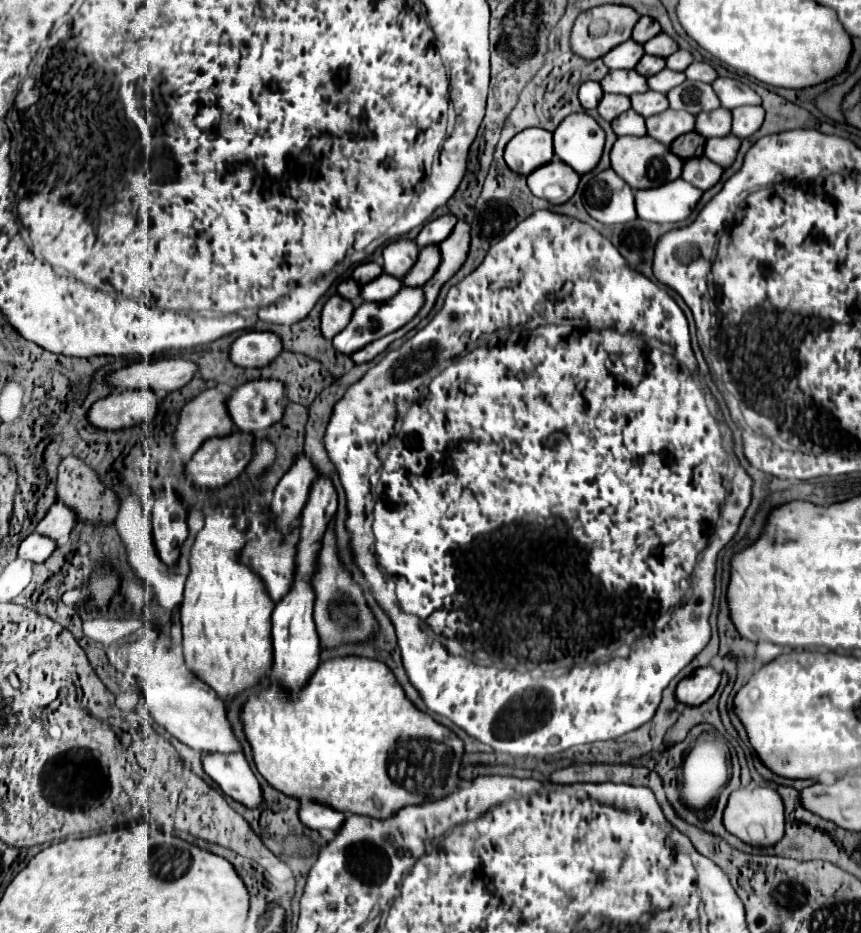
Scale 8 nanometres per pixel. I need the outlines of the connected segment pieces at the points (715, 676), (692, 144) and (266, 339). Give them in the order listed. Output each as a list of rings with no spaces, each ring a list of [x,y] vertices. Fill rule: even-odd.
[[[702,666],[692,676],[684,678],[678,684],[676,700],[680,700],[682,704],[698,706],[698,704],[706,702],[716,692],[720,678],[722,678],[722,674],[718,670],[714,670],[712,666]]]
[[[688,132],[680,138],[676,138],[670,146],[672,152],[676,152],[676,156],[680,156],[682,160],[688,160],[688,158],[694,158],[694,156],[702,156],[704,152],[704,138],[698,134],[698,132]]]
[[[244,332],[230,344],[230,360],[242,368],[262,368],[282,350],[280,338],[272,332]]]

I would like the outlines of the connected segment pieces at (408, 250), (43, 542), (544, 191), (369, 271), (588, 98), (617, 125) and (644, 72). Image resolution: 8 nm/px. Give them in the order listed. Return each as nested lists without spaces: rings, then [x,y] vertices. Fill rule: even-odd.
[[[394,240],[390,242],[384,250],[382,250],[382,256],[384,256],[384,272],[394,276],[394,278],[402,278],[404,272],[408,272],[408,268],[412,268],[412,264],[416,262],[416,256],[418,256],[420,248],[416,248],[416,242],[414,240]]]
[[[30,534],[28,538],[22,540],[22,544],[18,548],[18,558],[30,560],[34,564],[42,564],[54,552],[54,548],[56,548],[54,540],[48,540],[46,536]]]
[[[554,156],[554,160],[550,160],[542,168],[536,168],[528,176],[528,188],[538,198],[544,198],[552,204],[564,204],[574,196],[578,180],[578,172],[574,172],[566,162]]]
[[[362,262],[354,268],[352,278],[362,286],[362,284],[368,284],[370,280],[374,280],[376,276],[380,276],[380,272],[382,272],[382,268],[376,262]]]
[[[584,82],[580,86],[580,104],[590,110],[590,108],[596,108],[598,102],[602,100],[604,92],[600,88],[600,82]]]
[[[628,110],[624,116],[618,116],[616,120],[612,120],[612,130],[616,136],[644,136],[646,134],[644,118],[640,118],[632,110]]]
[[[644,56],[638,64],[636,64],[636,72],[640,74],[640,76],[644,76],[644,78],[650,78],[650,76],[654,76],[656,72],[660,72],[660,70],[664,70],[666,68],[666,62],[662,60],[662,58],[658,58],[658,56]]]

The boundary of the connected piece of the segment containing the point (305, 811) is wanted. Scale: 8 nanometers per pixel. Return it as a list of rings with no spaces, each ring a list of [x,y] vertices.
[[[302,800],[298,816],[300,816],[302,824],[312,828],[312,830],[328,828],[332,832],[336,832],[340,828],[340,824],[344,822],[344,818],[346,818],[342,812],[338,812],[330,806],[324,806],[320,802],[314,802],[314,800]]]

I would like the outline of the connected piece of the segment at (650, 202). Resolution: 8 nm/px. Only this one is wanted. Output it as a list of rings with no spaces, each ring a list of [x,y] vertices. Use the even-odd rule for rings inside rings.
[[[678,178],[660,188],[636,192],[636,212],[638,218],[656,224],[680,222],[690,216],[700,196],[698,188]]]

